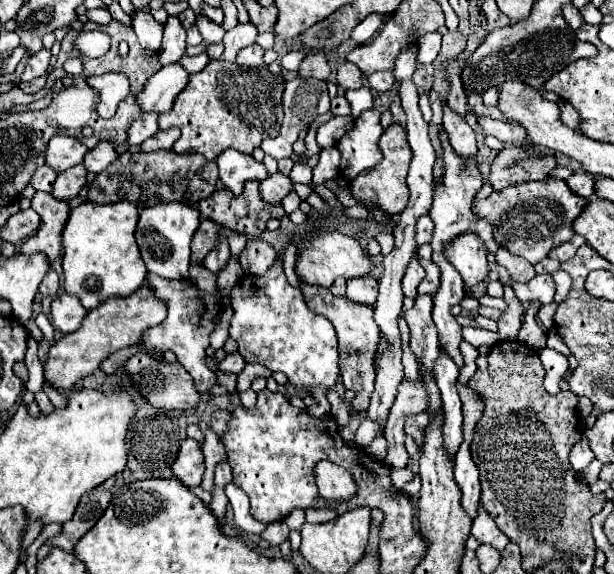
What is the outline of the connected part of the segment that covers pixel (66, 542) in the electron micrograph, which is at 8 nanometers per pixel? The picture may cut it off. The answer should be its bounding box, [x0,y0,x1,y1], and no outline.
[46,479,114,553]

